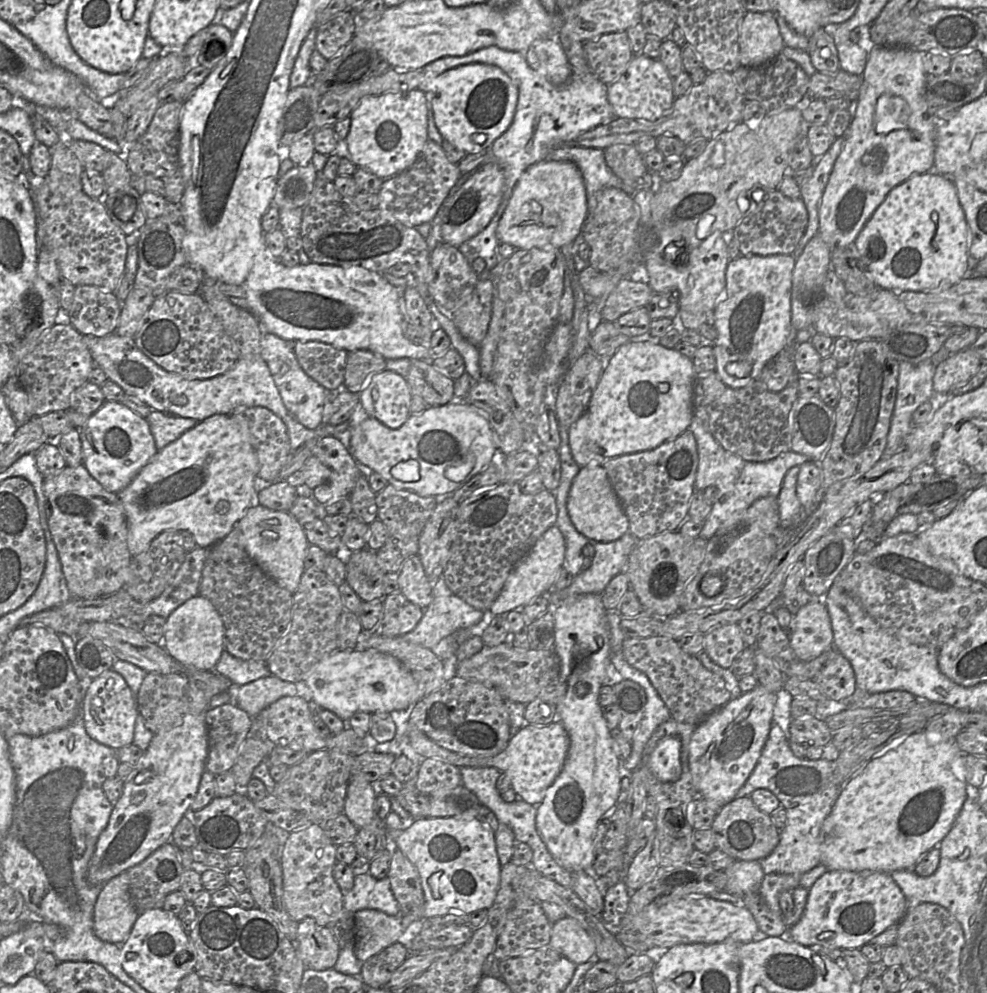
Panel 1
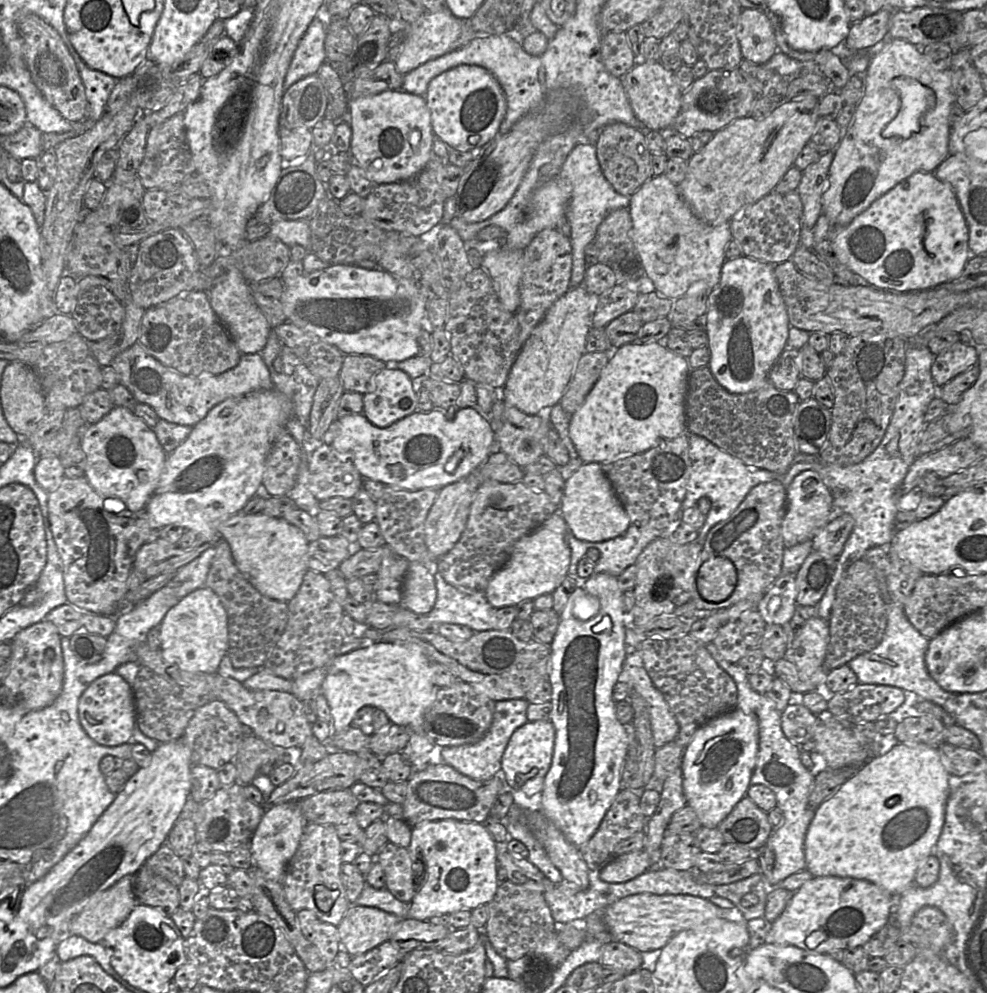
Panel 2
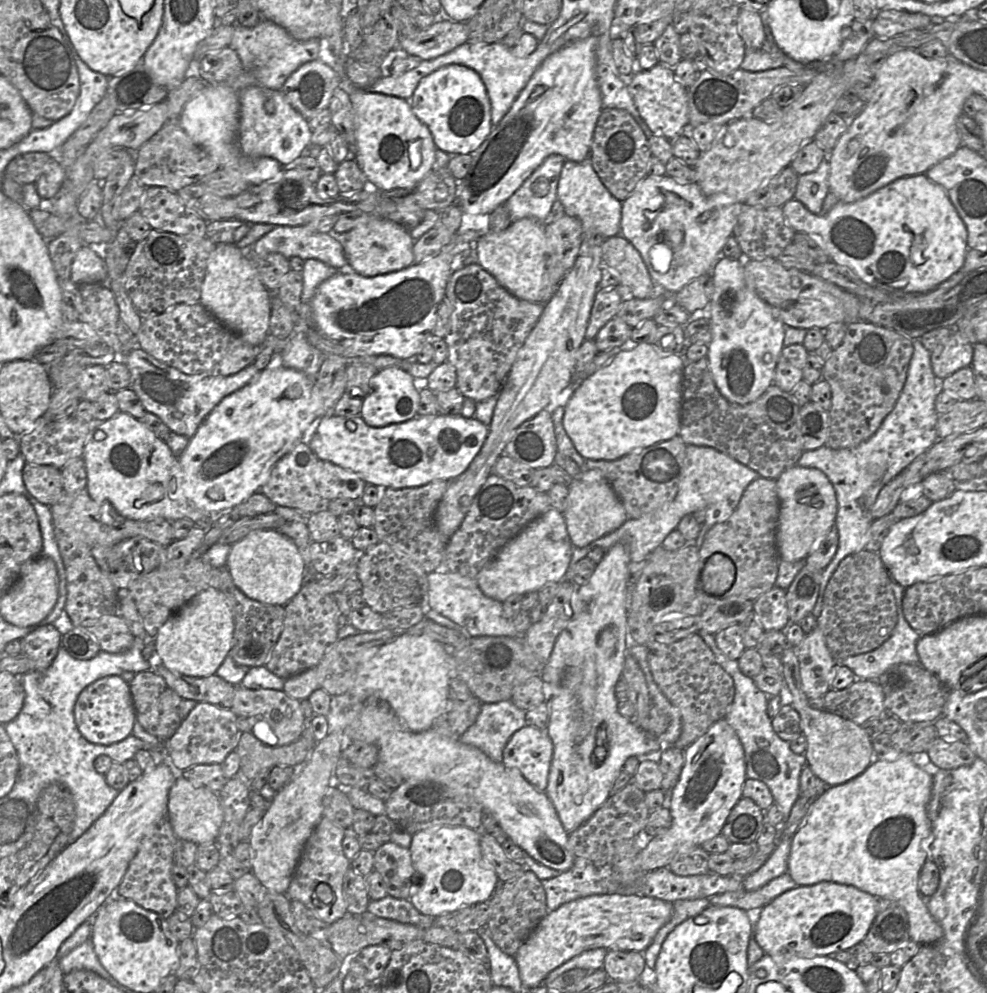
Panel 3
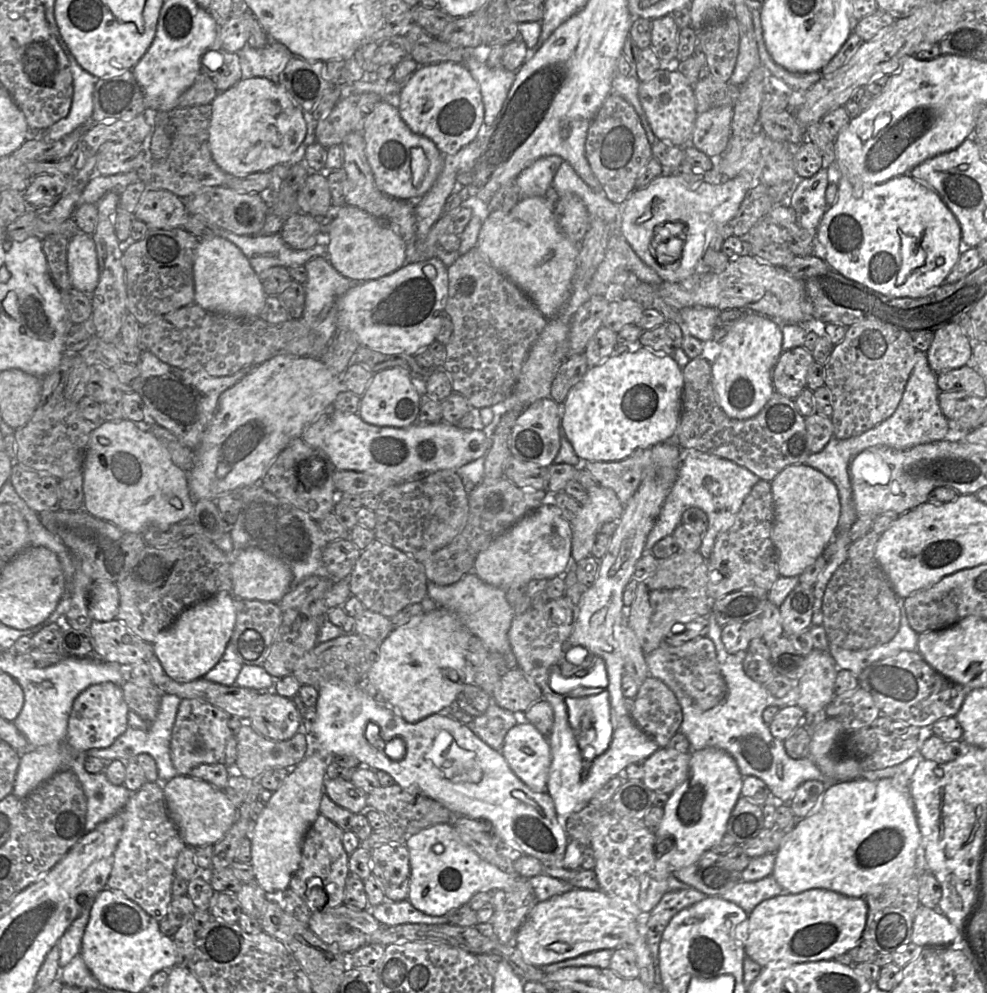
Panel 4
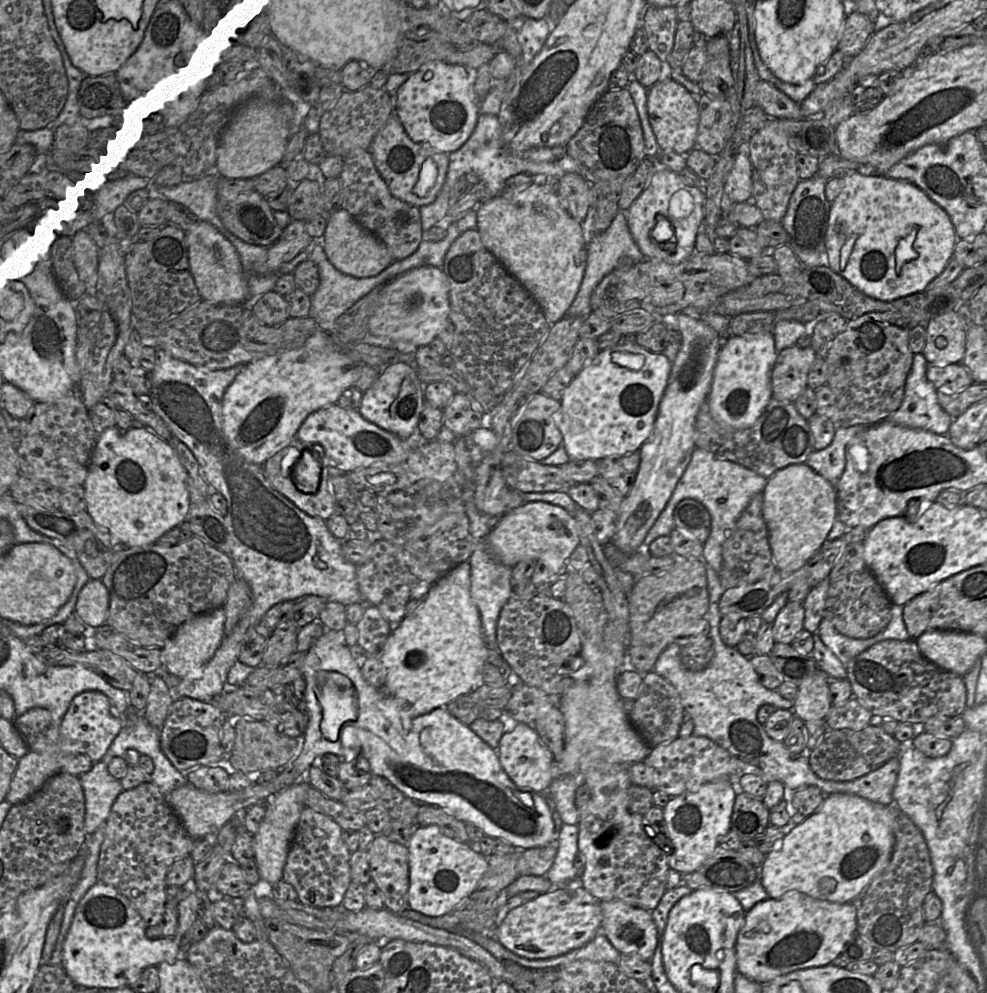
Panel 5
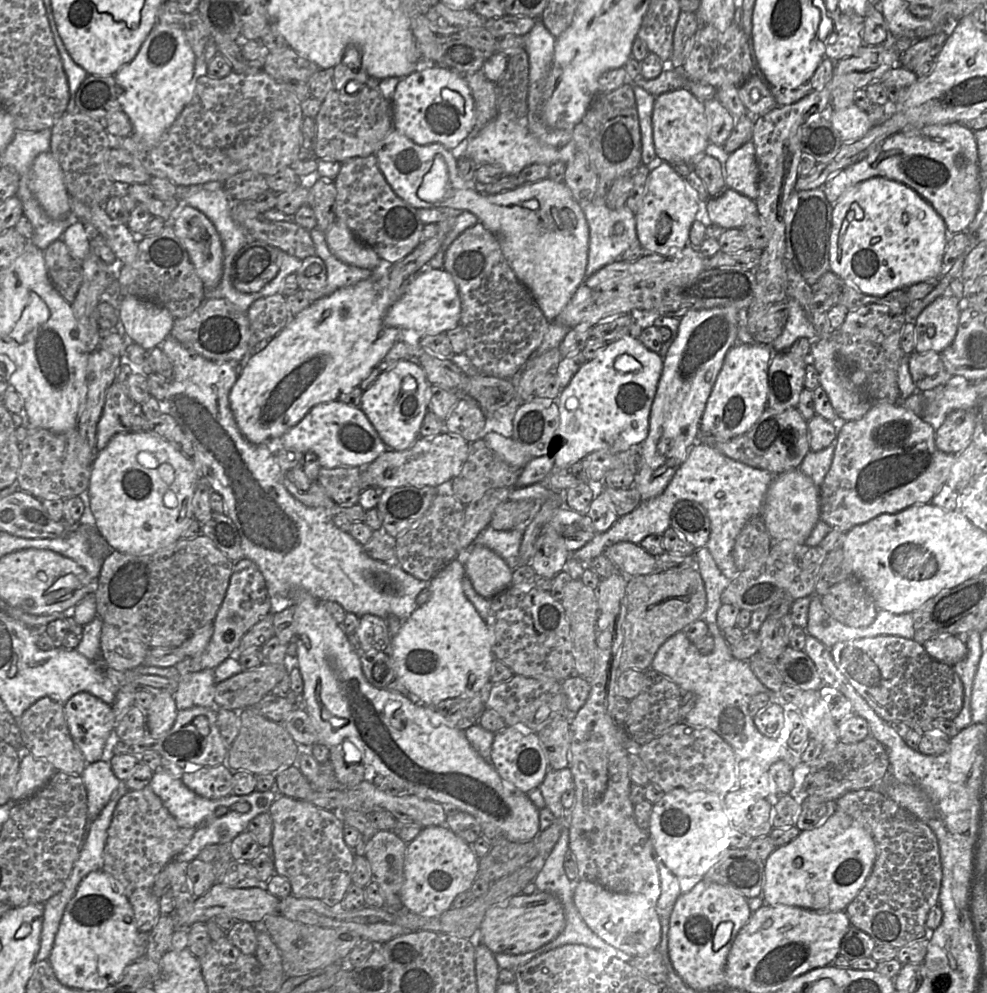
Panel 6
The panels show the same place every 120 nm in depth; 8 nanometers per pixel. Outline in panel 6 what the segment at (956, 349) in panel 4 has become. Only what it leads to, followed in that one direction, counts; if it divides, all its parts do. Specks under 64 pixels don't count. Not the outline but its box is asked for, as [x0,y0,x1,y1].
[914,295,960,353]

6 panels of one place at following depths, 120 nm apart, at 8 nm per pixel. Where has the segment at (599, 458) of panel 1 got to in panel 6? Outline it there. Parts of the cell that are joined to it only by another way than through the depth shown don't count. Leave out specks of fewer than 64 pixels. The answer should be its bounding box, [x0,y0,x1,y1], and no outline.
[554,335,663,469]

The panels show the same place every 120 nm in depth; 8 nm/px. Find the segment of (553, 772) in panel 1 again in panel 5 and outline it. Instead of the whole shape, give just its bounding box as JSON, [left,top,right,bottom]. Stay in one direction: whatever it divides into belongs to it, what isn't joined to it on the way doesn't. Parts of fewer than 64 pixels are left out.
[497,722,553,792]

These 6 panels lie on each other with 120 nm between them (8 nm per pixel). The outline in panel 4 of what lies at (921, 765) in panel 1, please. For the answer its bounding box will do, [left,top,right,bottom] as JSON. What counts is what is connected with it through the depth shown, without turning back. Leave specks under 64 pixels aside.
[771,778,959,947]

